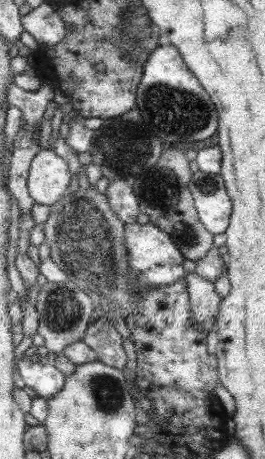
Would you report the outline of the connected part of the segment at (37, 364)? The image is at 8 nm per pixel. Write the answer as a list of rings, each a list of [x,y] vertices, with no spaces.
[[[30,352],[22,355],[16,362],[16,369],[22,382],[36,392],[37,396],[50,399],[64,384],[65,376],[54,365],[31,356]]]

